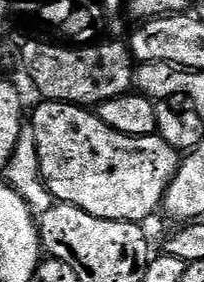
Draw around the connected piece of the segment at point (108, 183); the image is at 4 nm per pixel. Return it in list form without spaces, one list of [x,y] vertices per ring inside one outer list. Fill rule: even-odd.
[[[41,102],[41,105],[33,112],[33,125],[31,125],[31,131],[33,133],[33,141],[37,147],[37,153],[39,154],[41,179],[45,185],[45,189],[53,195],[54,201],[79,206],[79,210],[87,210],[87,214],[95,214],[95,218],[122,220],[123,222],[131,222],[132,224],[141,224],[142,222],[145,222],[145,219],[147,219],[156,208],[158,211],[158,209],[162,207],[167,186],[175,178],[177,167],[181,165],[183,159],[182,153],[176,152],[171,146],[167,146],[167,142],[163,142],[161,136],[156,134],[152,136],[128,136],[127,134],[119,134],[119,130],[111,130],[111,126],[107,126],[107,122],[103,122],[99,119],[96,111],[90,110],[88,107],[79,104]]]

